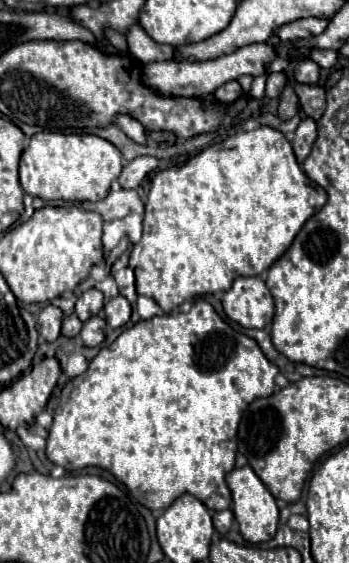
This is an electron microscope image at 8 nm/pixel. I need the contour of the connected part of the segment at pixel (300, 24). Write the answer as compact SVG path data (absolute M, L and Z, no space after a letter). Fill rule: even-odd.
M305 17L305 19L297 19L297 21L291 21L287 25L283 25L277 35L283 43L287 41L299 41L299 39L311 39L311 37L317 37L321 35L329 25L329 19L323 19L323 17Z

